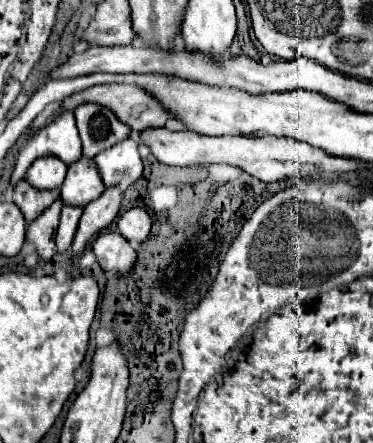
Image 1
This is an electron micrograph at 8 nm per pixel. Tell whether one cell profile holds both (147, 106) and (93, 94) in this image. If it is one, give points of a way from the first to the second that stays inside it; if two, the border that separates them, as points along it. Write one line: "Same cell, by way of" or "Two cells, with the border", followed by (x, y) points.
Same cell, by way of (121, 107)

